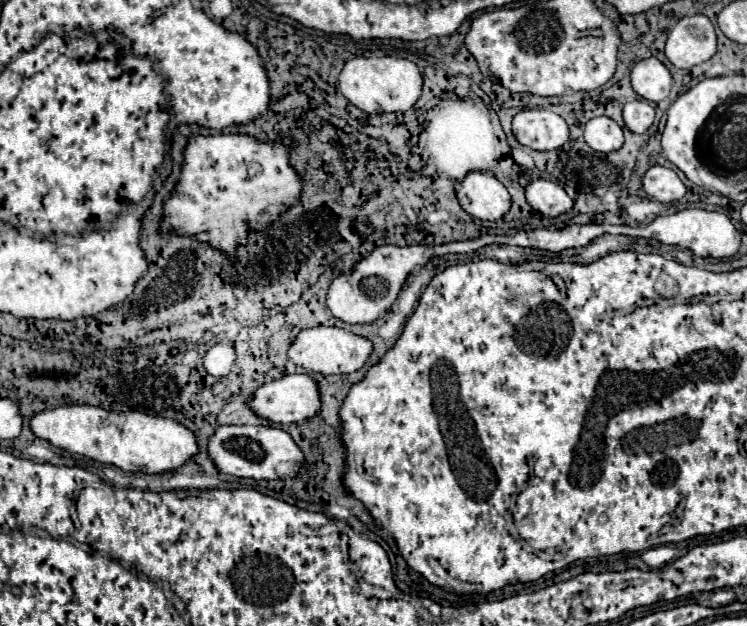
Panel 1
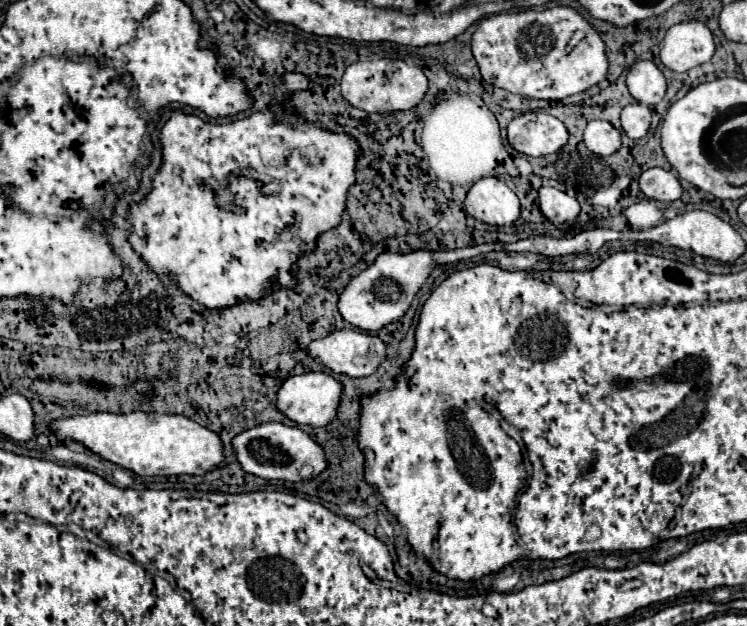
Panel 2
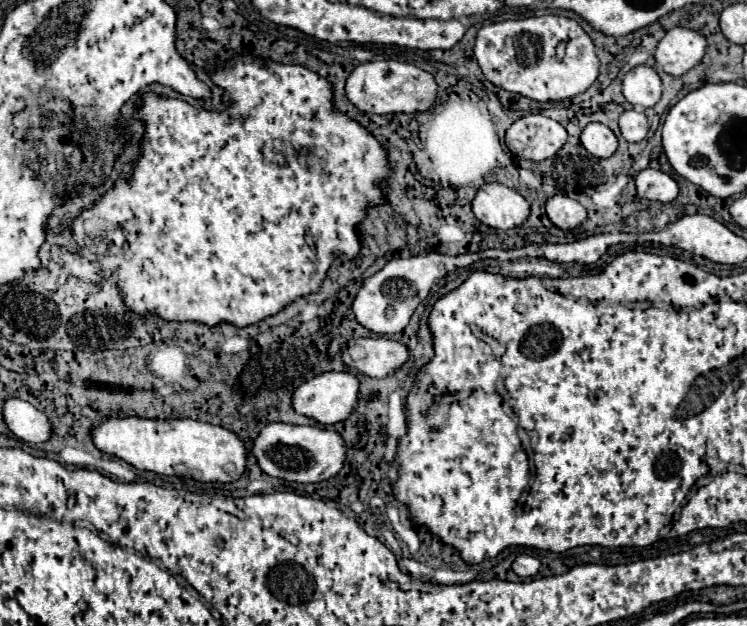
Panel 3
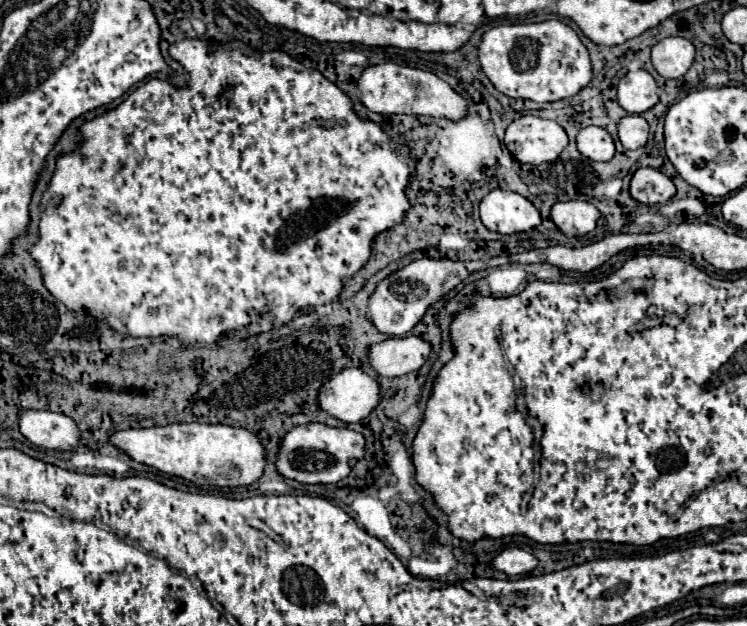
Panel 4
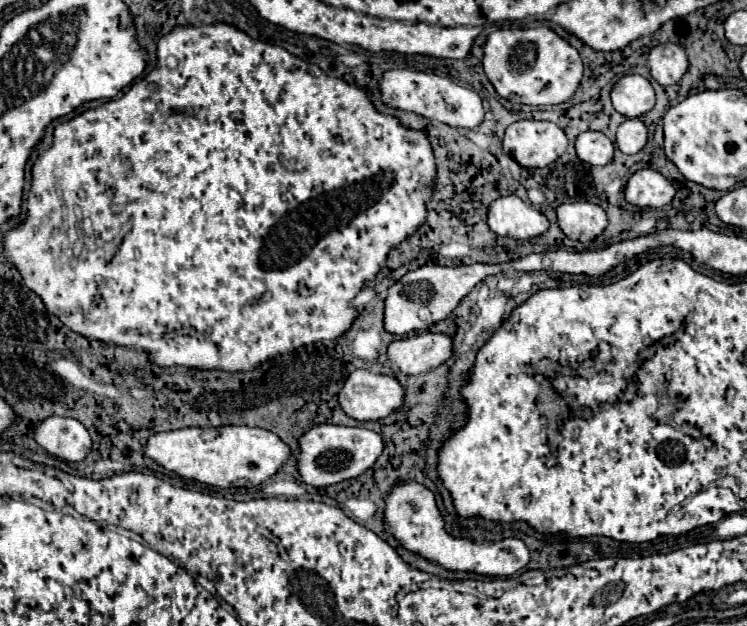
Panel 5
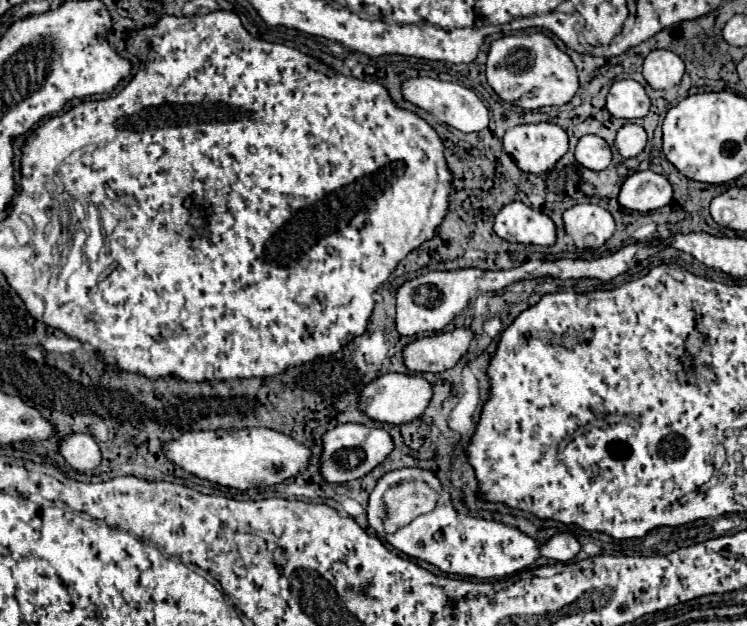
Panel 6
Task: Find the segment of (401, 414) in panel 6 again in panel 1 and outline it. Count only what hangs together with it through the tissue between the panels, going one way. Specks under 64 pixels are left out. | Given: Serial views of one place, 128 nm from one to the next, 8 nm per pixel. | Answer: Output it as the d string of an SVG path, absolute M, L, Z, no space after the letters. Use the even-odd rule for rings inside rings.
M286 374L286 376L278 378L278 380L272 380L272 382L266 382L266 384L258 386L252 392L248 408L256 416L266 418L266 420L270 420L274 424L292 424L292 422L312 418L320 408L320 396L318 396L316 384L314 384L314 380L310 376L306 376L306 374Z

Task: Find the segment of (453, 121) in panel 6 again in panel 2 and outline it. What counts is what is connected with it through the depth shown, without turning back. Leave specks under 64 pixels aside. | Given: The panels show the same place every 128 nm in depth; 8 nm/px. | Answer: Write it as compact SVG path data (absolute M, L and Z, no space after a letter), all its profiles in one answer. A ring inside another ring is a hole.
M358 60L350 64L342 76L342 96L358 110L364 112L396 112L414 108L426 94L428 78L416 66L408 66L404 60Z

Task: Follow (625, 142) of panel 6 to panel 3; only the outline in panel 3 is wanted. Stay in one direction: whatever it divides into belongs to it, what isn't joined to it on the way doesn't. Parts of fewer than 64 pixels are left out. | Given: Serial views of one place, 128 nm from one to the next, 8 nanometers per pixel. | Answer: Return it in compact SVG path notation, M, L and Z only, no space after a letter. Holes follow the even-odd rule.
M626 110L620 116L620 132L628 142L640 142L648 134L648 118L640 110Z

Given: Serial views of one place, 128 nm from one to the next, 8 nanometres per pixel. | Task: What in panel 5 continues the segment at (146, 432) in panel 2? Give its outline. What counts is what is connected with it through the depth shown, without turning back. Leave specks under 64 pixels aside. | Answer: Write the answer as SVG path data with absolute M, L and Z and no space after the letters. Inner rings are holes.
M220 426L220 428L180 428L158 432L144 444L144 456L158 462L162 468L202 484L218 488L258 486L274 476L290 454L290 448L272 432L250 426Z

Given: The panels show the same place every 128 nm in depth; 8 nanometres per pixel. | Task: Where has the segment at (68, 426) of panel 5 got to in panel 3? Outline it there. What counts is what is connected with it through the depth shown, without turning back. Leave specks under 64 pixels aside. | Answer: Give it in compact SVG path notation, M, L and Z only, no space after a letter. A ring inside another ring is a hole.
M8 398L2 406L2 416L8 430L24 442L38 444L38 442L48 440L50 436L50 422L46 414L36 410L26 400Z

